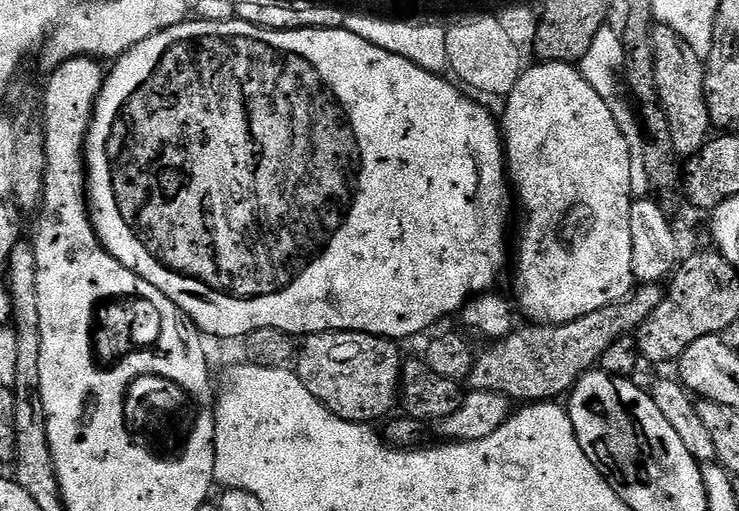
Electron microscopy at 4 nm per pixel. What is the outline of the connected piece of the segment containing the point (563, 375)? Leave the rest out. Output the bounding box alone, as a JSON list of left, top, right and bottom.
[466,284,665,402]

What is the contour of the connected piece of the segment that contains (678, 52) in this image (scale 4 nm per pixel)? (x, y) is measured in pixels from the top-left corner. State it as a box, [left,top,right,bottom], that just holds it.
[652,23,710,158]

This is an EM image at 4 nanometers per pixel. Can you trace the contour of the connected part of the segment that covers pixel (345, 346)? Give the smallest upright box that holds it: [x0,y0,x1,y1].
[294,332,402,424]

